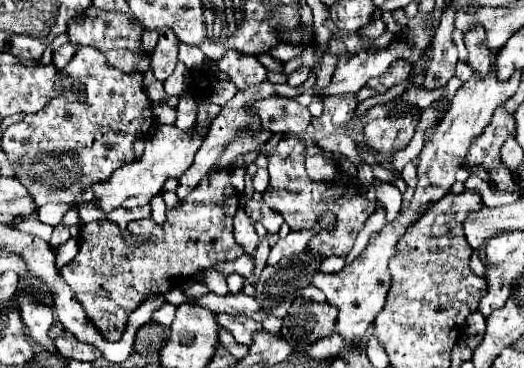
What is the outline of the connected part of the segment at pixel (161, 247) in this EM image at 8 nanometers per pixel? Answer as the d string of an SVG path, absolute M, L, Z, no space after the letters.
M263 129L257 137L245 131L241 137L233 139L199 187L195 187L195 191L183 199L183 207L167 211L167 221L163 227L155 225L153 219L131 221L127 231L135 235L149 235L149 245L129 247L121 237L121 227L109 219L81 225L79 253L73 261L63 265L61 275L75 291L75 297L83 305L87 319L107 341L119 341L125 333L129 313L133 313L135 307L147 297L167 293L173 285L177 285L177 277L193 277L215 267L217 263L233 261L243 255L241 245L237 245L233 237L233 215L239 195L229 183L229 173L223 169L231 169L233 159L241 153L259 153L271 135L273 133Z

